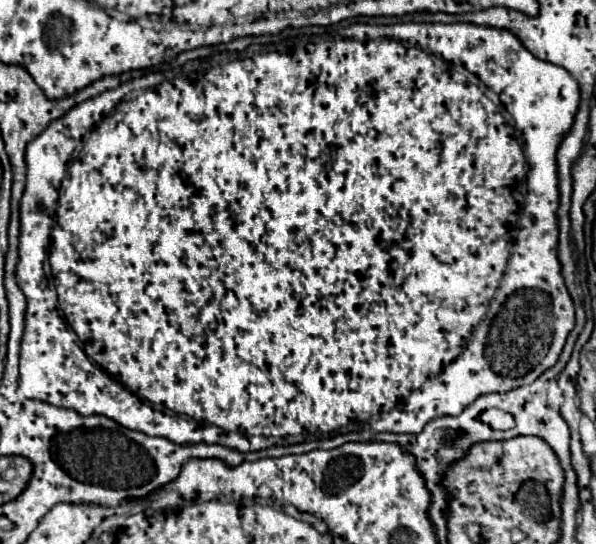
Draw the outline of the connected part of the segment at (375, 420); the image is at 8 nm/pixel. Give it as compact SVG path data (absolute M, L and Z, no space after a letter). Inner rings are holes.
M354 23L354 25L338 29L330 39L302 41L302 39L292 37L292 39L284 39L280 43L278 45L250 45L244 51L236 51L232 55L222 53L222 55L216 55L214 59L204 57L204 59L188 61L178 71L170 71L170 73L154 71L154 73L148 73L140 79L130 79L128 83L124 83L116 89L108 89L108 91L100 93L98 97L92 97L80 105L74 105L68 113L64 113L62 117L52 121L38 137L34 137L28 143L26 157L24 157L28 173L26 173L24 197L20 201L20 261L18 261L18 269L16 269L18 285L20 285L20 289L28 301L26 327L24 327L22 345L20 345L20 381L18 381L18 389L24 397L40 399L40 401L52 403L56 407L74 409L80 415L104 415L104 417L114 419L124 429L134 429L134 431L142 431L146 435L164 437L164 439L176 441L178 445L190 445L190 443L204 441L204 443L218 443L218 445L224 445L228 449L236 449L240 453L248 453L248 451L266 449L270 445L290 445L292 441L300 443L306 439L324 439L324 437L330 437L334 433L362 431L362 427L369 427L376 433L382 433L382 431L420 433L420 429L424 429L424 425L428 421L442 417L442 415L460 415L464 407L468 407L476 397L480 397L484 393L494 393L494 391L506 393L510 389L530 385L532 381L536 381L546 369L550 369L558 361L558 355L562 353L564 341L574 327L574 305L572 305L572 299L570 299L568 289L564 285L564 279L560 275L560 263L556 257L556 245L558 245L558 221L556 221L558 175L556 175L556 157L554 155L556 155L556 149L558 149L562 137L570 131L570 127L574 123L574 115L578 111L580 91L578 91L576 79L564 67L536 59L512 31L474 25L474 23L396 23L396 25ZM496 97L500 99L506 111L514 117L515 128L520 130L520 142L523 151L515 139L514 128L502 117L498 105L492 101ZM526 183L528 191L526 203L522 209L522 215L518 217L522 201L524 201ZM56 201L58 201L58 207L56 207L54 227L52 227L52 213L48 213L48 209L52 209L52 205L56 205ZM498 283L500 283L500 293L504 293L504 297L512 297L512 293L524 293L524 297L528 297L528 305L532 305L532 301L536 301L536 321L532 321L532 325L540 325L540 337L516 337L516 341L492 341L492 321L480 323L480 319L484 317L488 307L492 309L492 305L488 305L488 303L490 303Z

